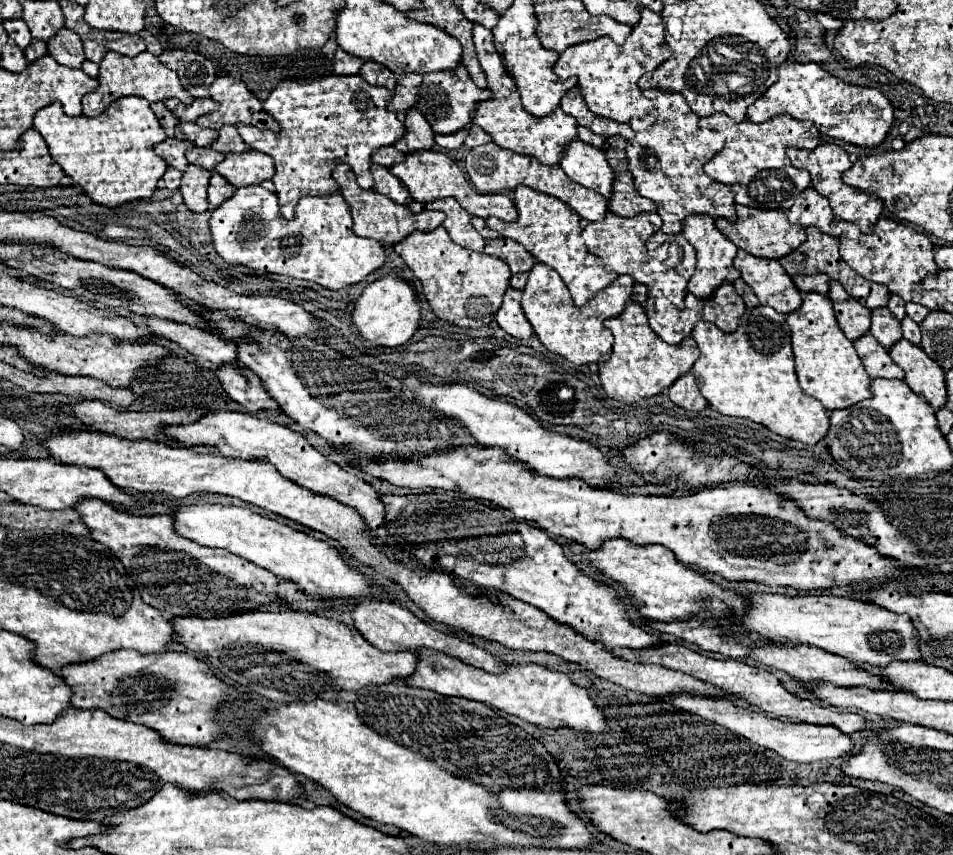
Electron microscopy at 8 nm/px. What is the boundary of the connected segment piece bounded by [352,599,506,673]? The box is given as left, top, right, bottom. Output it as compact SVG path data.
M360 601L356 603L354 611L352 611L352 619L356 623L356 629L364 635L366 641L370 641L374 647L378 647L380 651L410 651L410 649L420 649L420 647L428 647L428 649L434 649L434 651L440 651L440 653L446 653L446 655L452 655L452 657L458 657L460 661L464 663L470 663L474 667L480 667L488 673L502 673L506 671L506 663L496 657L496 655L490 655L488 651L468 643L468 641L462 641L458 637L452 637L452 635L446 635L438 629L434 629L432 625L420 621L412 611L408 611L406 607L402 605L396 605L396 603L386 603L386 601Z

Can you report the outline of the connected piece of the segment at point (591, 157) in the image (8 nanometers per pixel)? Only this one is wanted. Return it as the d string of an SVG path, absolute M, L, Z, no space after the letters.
M574 139L564 147L560 167L574 183L580 183L610 199L614 173L600 149Z

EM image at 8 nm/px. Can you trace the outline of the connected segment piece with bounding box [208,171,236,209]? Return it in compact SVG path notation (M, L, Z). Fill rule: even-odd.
M216 171L212 173L212 179L210 179L210 185L208 185L208 201L210 201L210 207L216 209L222 201L226 201L228 197L232 197L236 191L236 187L232 187L222 175L218 175Z

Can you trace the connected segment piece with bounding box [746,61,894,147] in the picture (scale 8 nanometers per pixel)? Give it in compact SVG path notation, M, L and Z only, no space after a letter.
M782 63L778 81L748 107L746 119L762 123L782 113L796 121L812 121L820 133L858 147L878 147L894 121L894 107L878 89L844 83L818 63Z

